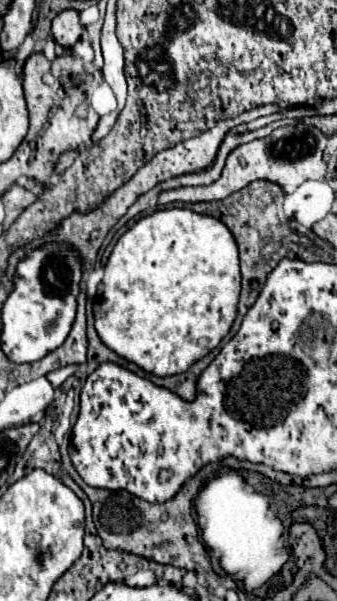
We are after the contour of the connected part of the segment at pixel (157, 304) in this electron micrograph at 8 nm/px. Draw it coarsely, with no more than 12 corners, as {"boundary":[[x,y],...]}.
{"boundary":[[186,208],[112,248],[94,328],[182,374],[238,314],[238,246]]}

